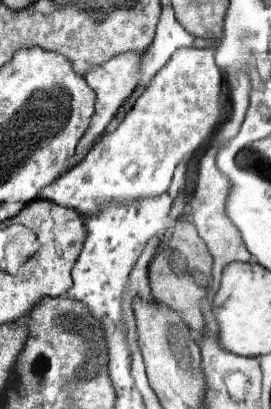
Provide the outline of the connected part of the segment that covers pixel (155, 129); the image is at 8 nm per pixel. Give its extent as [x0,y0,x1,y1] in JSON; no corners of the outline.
[40,48,224,216]

